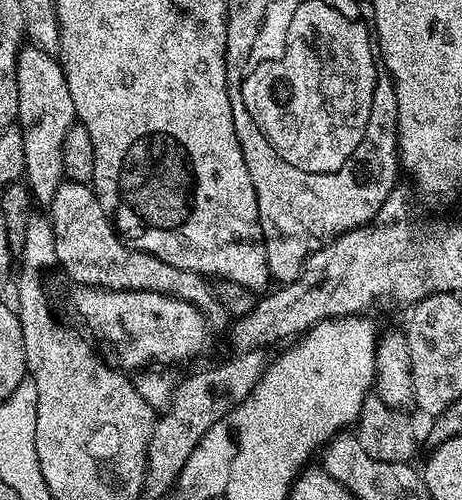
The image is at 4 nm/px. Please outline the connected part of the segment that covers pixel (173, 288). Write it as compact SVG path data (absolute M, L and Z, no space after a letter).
M63 180L56 195L50 200L48 216L56 235L58 265L71 277L71 282L80 285L98 285L102 289L143 289L144 291L169 293L171 297L179 297L181 301L192 303L203 311L218 309L218 301L214 298L211 282L203 274L193 273L180 267L172 267L168 263L156 259L151 253L141 253L139 249L130 248L118 236L114 226L110 224L110 217L104 211L104 207L100 207L100 199L94 194L90 185Z

